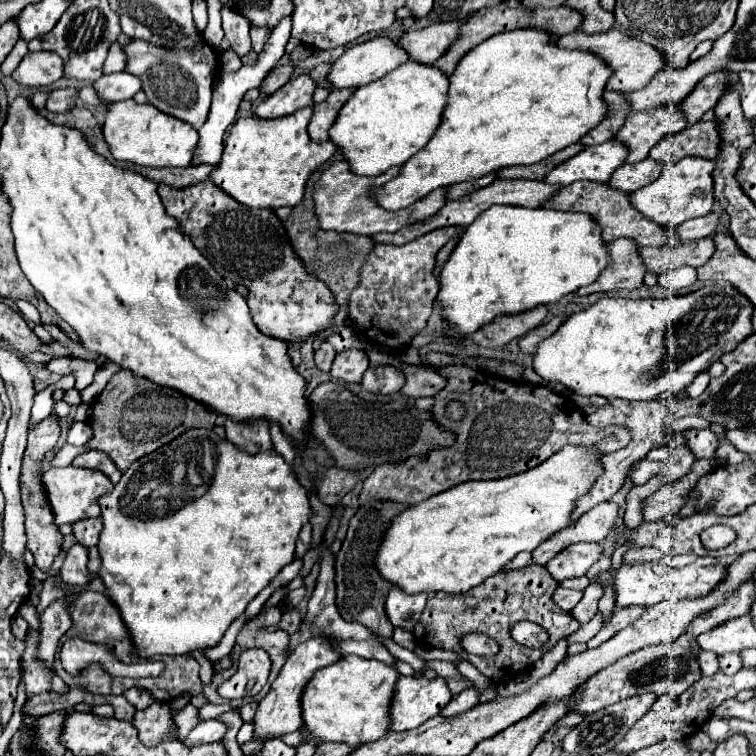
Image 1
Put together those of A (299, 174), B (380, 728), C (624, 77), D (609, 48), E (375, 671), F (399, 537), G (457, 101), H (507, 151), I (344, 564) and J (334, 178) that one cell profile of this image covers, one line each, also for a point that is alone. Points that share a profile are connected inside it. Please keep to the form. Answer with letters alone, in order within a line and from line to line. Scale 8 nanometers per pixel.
A
B E
C D
F
G H
I
J

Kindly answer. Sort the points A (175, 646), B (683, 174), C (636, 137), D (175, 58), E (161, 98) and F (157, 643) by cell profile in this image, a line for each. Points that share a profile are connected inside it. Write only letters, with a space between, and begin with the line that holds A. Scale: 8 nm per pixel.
A F
B
C
D E

